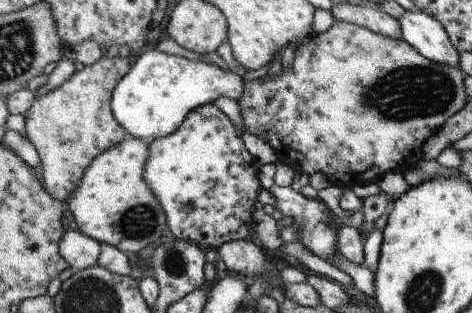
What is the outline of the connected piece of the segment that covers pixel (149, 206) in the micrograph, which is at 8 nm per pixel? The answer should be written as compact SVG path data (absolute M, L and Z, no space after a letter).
M128 136L93 160L66 200L82 234L99 243L117 246L127 254L146 250L164 239L168 234L168 217L145 181L148 158L149 145L139 138Z

